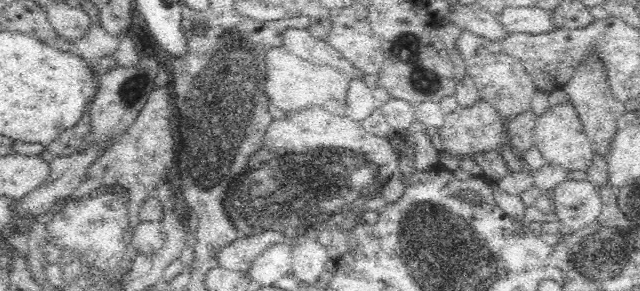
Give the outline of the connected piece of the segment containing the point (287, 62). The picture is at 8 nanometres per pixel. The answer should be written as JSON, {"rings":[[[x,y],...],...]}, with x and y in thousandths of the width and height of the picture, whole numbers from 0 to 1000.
{"rings":[[[444,165],[422,168],[416,186],[414,323],[428,364],[445,388],[461,388],[491,364],[503,368],[522,399],[538,402],[548,261],[528,247],[517,227],[492,223],[450,186]]]}

